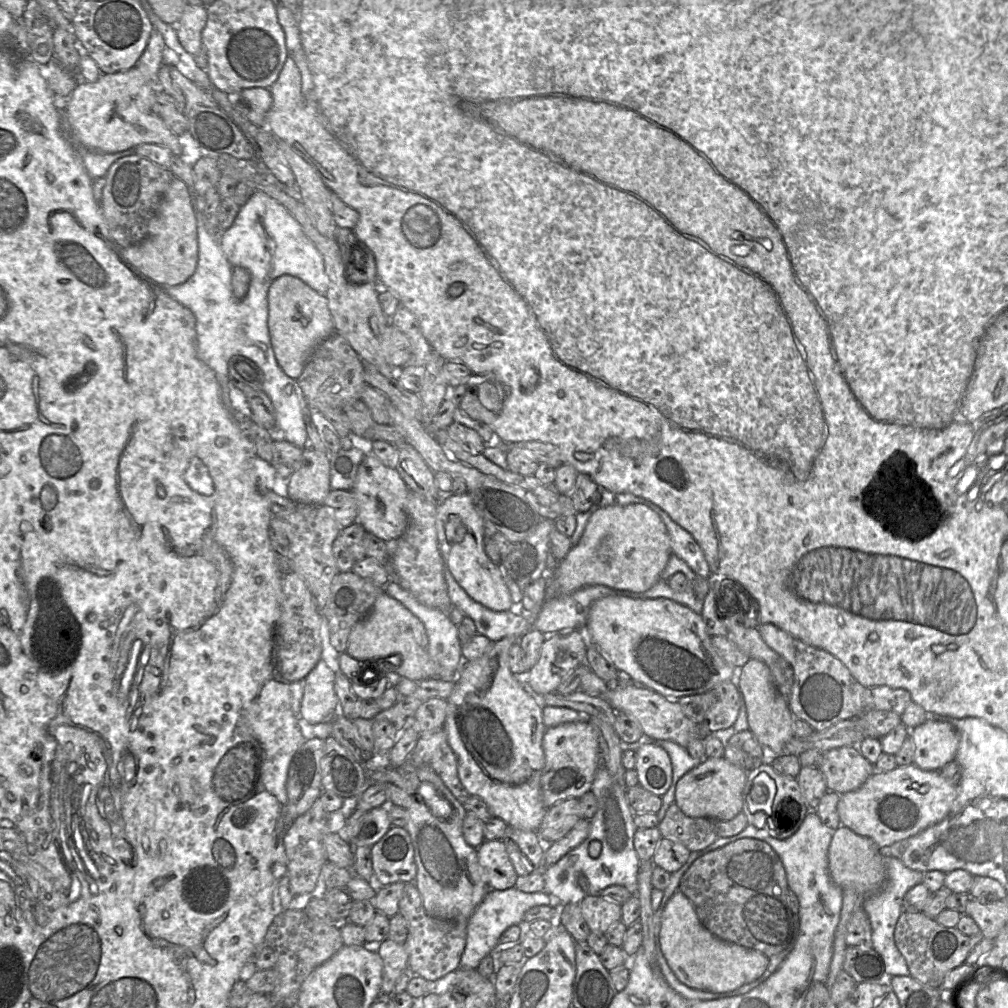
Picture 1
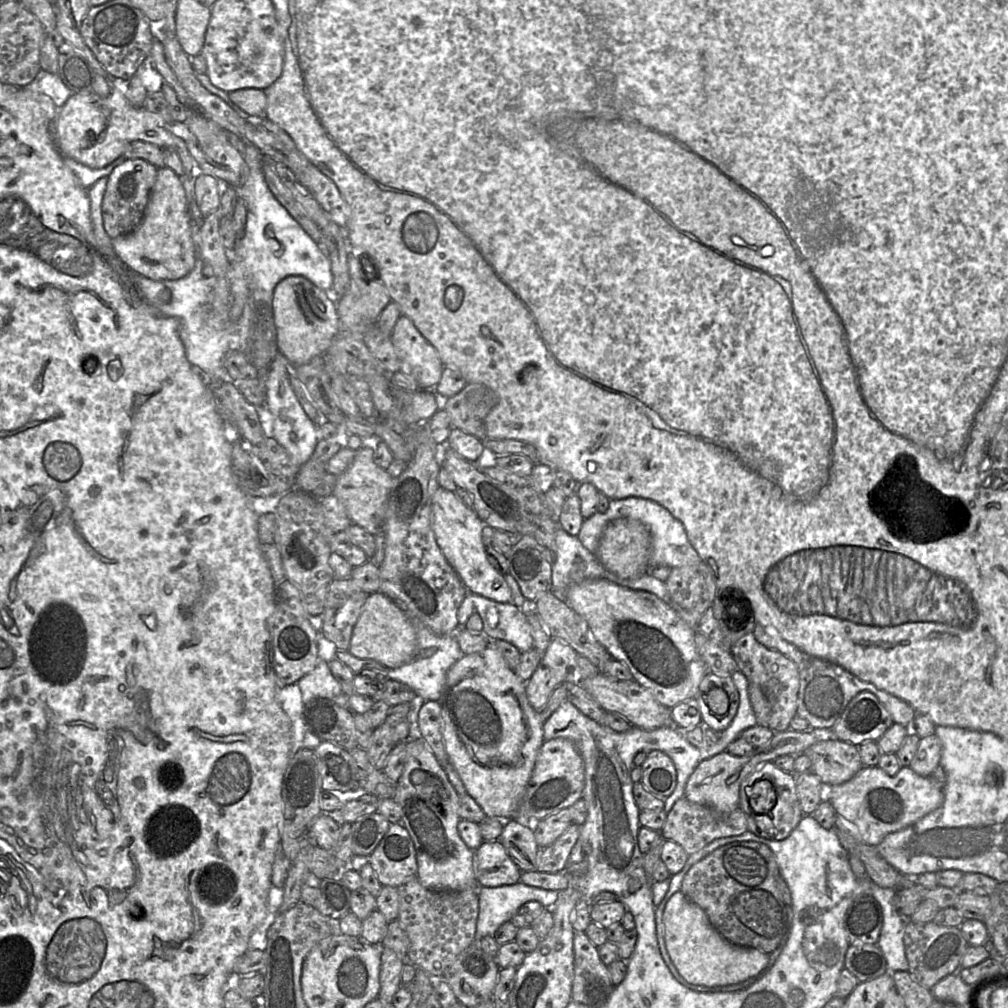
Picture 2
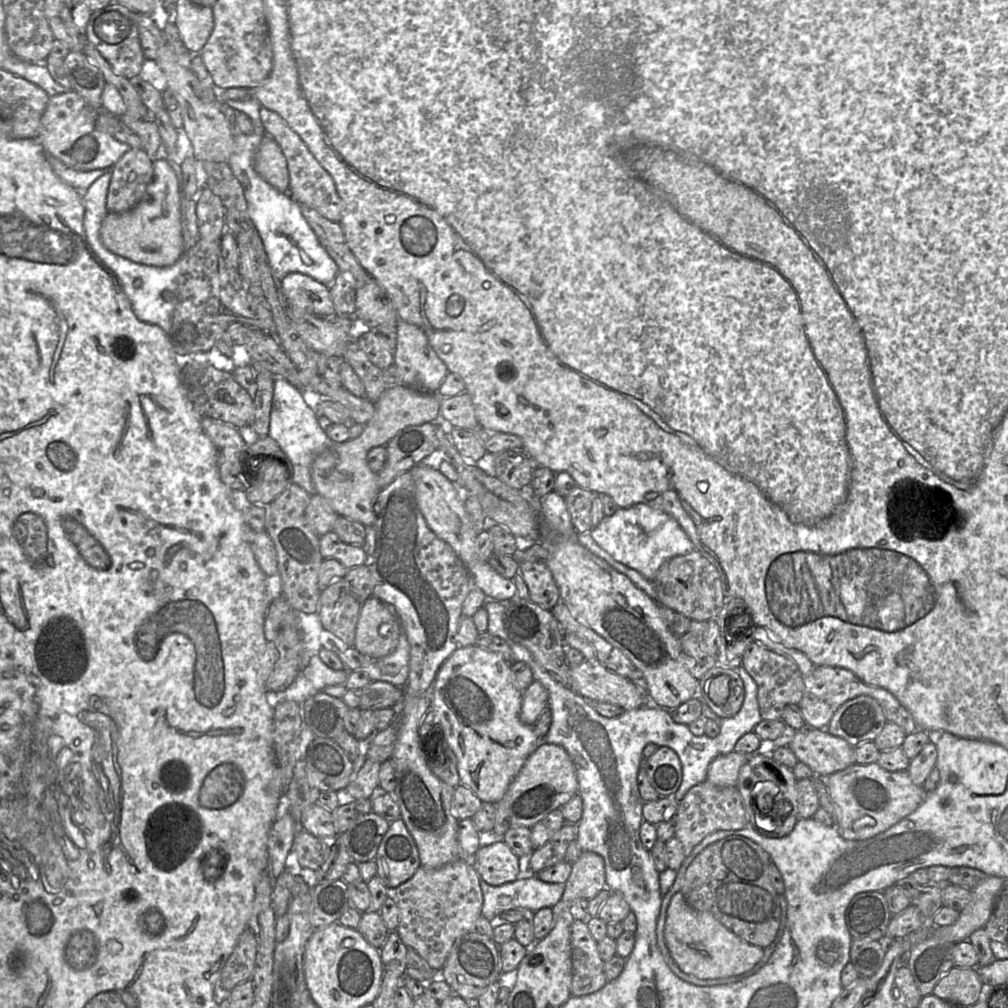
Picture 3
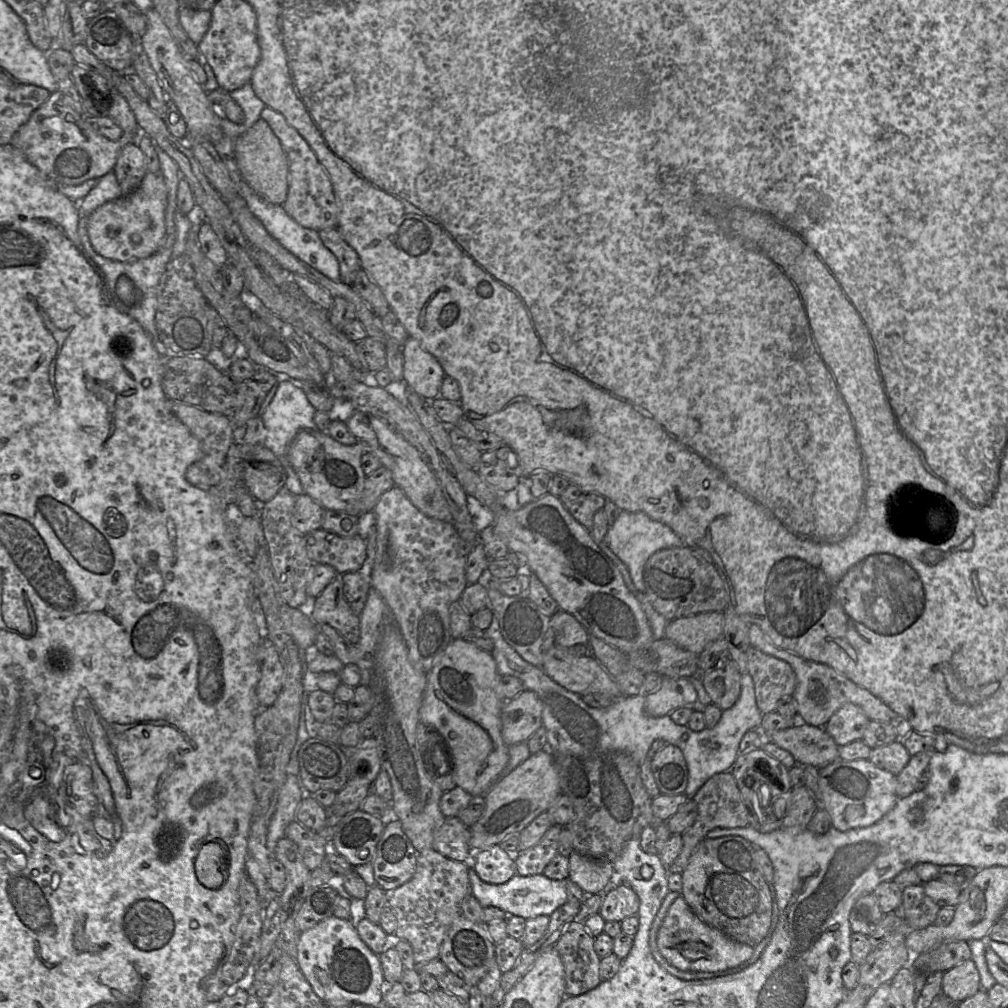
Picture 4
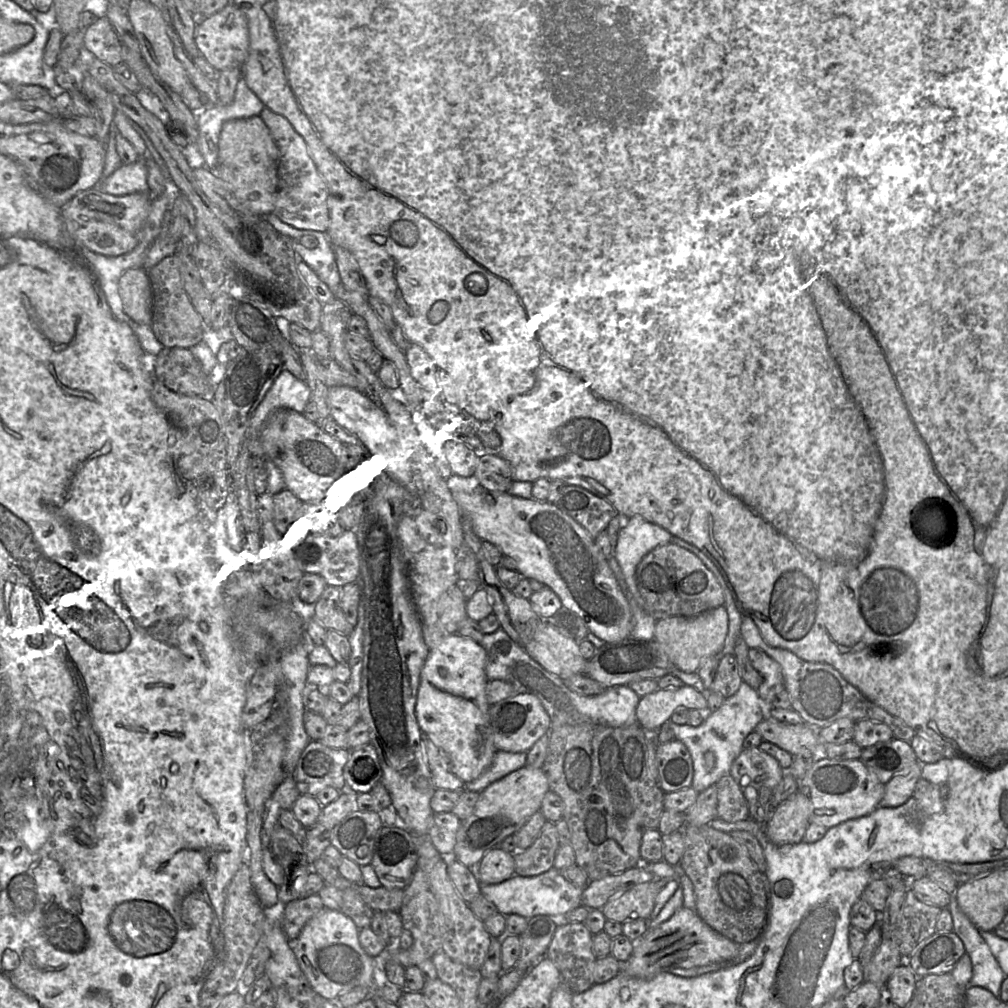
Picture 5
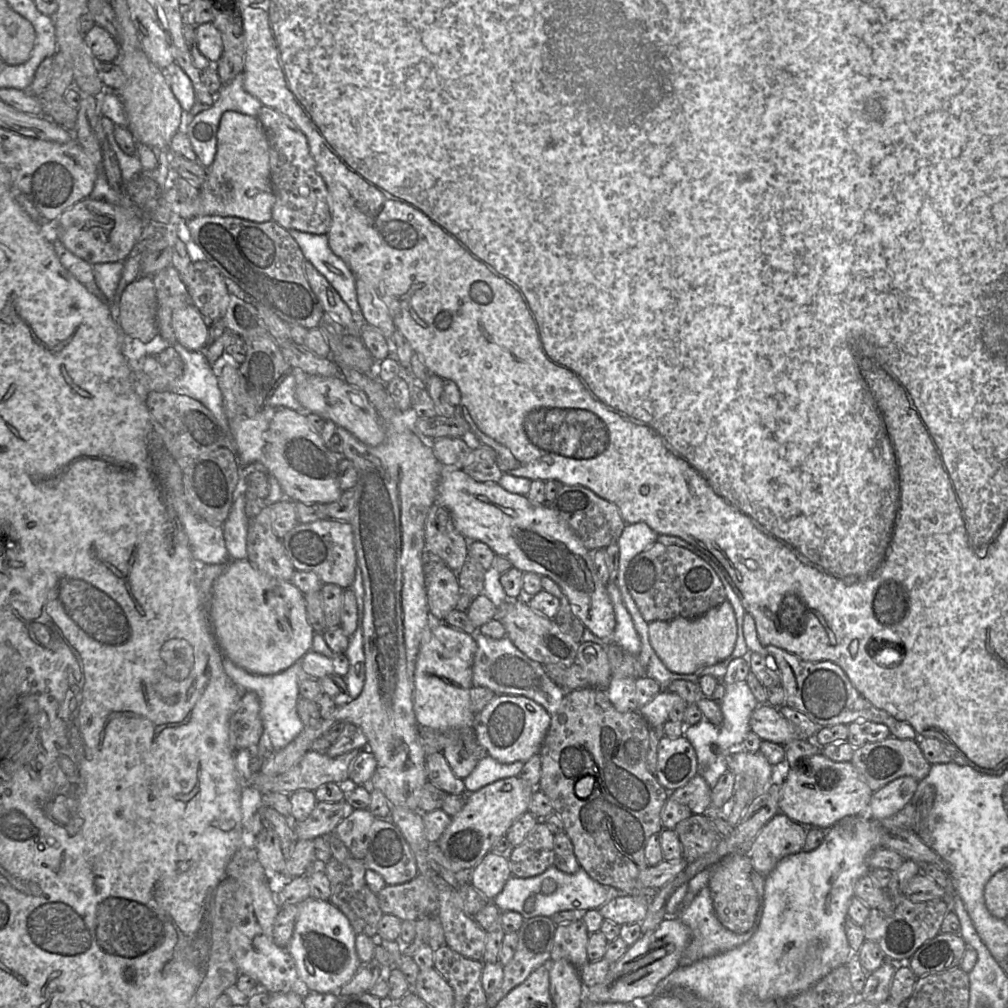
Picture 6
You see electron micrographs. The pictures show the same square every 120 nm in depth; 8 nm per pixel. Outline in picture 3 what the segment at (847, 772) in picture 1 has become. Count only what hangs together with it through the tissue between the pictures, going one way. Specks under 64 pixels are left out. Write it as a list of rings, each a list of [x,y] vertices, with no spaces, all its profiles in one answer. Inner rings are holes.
[[[805,727],[790,731],[788,748],[799,762],[806,764],[816,776],[827,776],[855,763],[854,747],[826,729]]]

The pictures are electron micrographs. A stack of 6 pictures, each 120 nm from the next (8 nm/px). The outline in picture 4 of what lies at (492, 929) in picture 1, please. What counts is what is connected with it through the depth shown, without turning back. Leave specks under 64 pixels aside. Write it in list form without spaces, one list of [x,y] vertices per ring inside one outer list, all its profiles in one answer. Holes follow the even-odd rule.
[[[474,855],[465,863],[469,867],[472,894],[483,908],[498,907],[507,912],[509,916],[520,916],[528,920],[540,915],[550,916],[556,909],[568,902],[566,880],[553,880],[544,874],[530,876],[516,874],[504,884],[490,884],[484,882],[476,873]]]

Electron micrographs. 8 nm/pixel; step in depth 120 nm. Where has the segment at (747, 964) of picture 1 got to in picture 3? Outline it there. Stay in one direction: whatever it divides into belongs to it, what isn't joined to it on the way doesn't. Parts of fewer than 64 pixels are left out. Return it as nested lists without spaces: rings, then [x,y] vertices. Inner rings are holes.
[[[681,891],[674,894],[667,909],[664,938],[669,953],[686,974],[718,979],[752,970],[763,958],[764,949],[751,945],[725,928],[711,913],[690,906]]]

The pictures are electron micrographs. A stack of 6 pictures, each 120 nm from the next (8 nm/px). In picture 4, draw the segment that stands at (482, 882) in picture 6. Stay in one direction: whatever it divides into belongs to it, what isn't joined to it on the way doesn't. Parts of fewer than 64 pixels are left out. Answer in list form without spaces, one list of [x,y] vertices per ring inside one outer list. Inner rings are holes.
[[[499,844],[474,853],[474,869],[486,883],[504,884],[517,874],[515,856]]]

